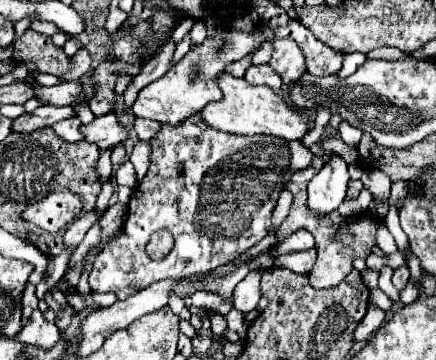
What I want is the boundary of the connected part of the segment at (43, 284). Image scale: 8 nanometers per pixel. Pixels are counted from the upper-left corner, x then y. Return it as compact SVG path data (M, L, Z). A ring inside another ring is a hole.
M64 249L58 257L50 257L48 267L46 267L48 277L46 277L44 281L40 281L40 285L36 287L36 297L38 297L38 299L44 299L46 291L48 291L50 287L54 287L54 285L62 279L64 271L68 269L68 261L70 261L70 257L72 257L72 249Z

